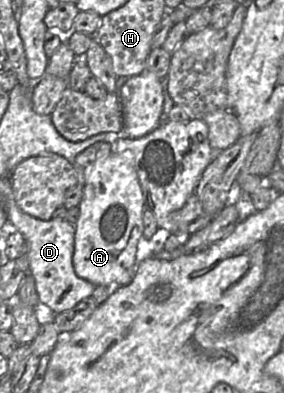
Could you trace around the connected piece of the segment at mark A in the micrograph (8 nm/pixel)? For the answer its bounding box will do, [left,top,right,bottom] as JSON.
[72,153,145,288]

